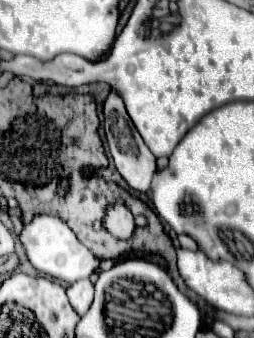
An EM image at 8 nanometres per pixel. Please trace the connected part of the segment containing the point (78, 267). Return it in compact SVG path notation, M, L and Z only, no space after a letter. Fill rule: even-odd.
M41 214L37 216L31 224L25 224L23 232L21 232L21 242L27 250L27 256L31 260L31 264L57 280L65 280L65 282L75 282L81 278L89 278L93 274L93 270L99 266L99 260L73 236L73 230L57 220L57 216L49 216L49 214ZM27 240L27 244L25 244Z

